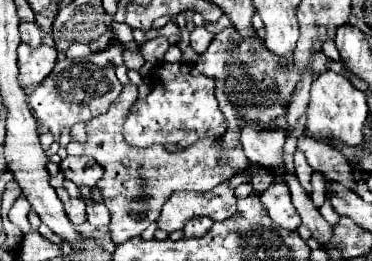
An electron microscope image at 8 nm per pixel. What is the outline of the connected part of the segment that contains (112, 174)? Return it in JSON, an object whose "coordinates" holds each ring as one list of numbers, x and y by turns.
{"coordinates":[[125,84,117,100,111,104,111,108,95,116,87,122,87,142,69,142,67,154,85,154,93,156,103,168,105,174,97,182,103,202,107,204,111,212,111,240,115,244,127,242,129,238,141,235,141,233,159,218,161,206,167,202,167,198,173,192,179,190,197,190,197,192,209,192,217,184,229,180,231,176,243,172,249,166,247,156,243,154,241,146,231,148,229,152,223,150,221,140,197,140,193,146,185,148,181,154,165,150,165,146,149,146,149,148,133,148,125,142,121,134,123,120,137,100,137,86]]}

